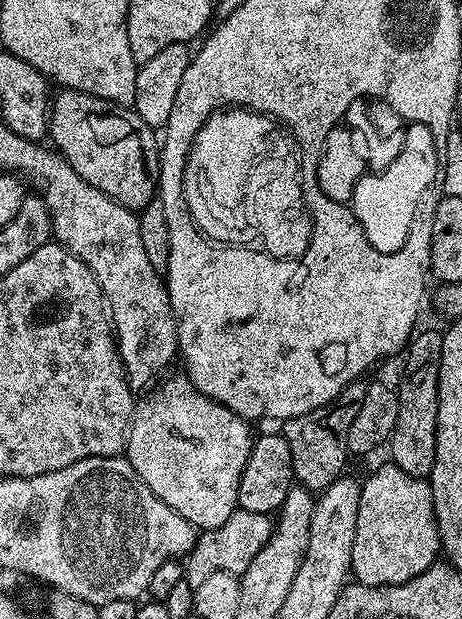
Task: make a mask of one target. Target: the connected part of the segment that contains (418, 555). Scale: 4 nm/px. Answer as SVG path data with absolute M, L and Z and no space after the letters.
M385 463L367 481L361 482L360 503L356 511L356 535L352 539L350 572L360 585L399 585L420 575L440 557L438 524L429 480L408 475L393 463Z

